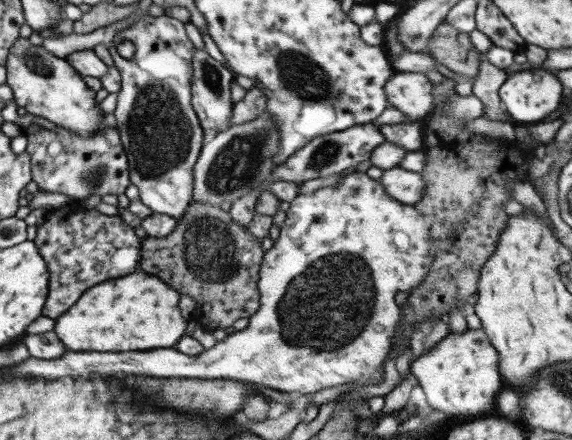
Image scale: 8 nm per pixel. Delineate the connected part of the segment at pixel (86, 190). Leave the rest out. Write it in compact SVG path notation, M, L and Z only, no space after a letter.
M41 120L34 121L25 129L28 141L27 153L31 157L32 179L43 191L64 193L78 202L91 195L122 195L131 184L129 158L123 149L121 137L115 127L82 137L60 125L48 129Z

